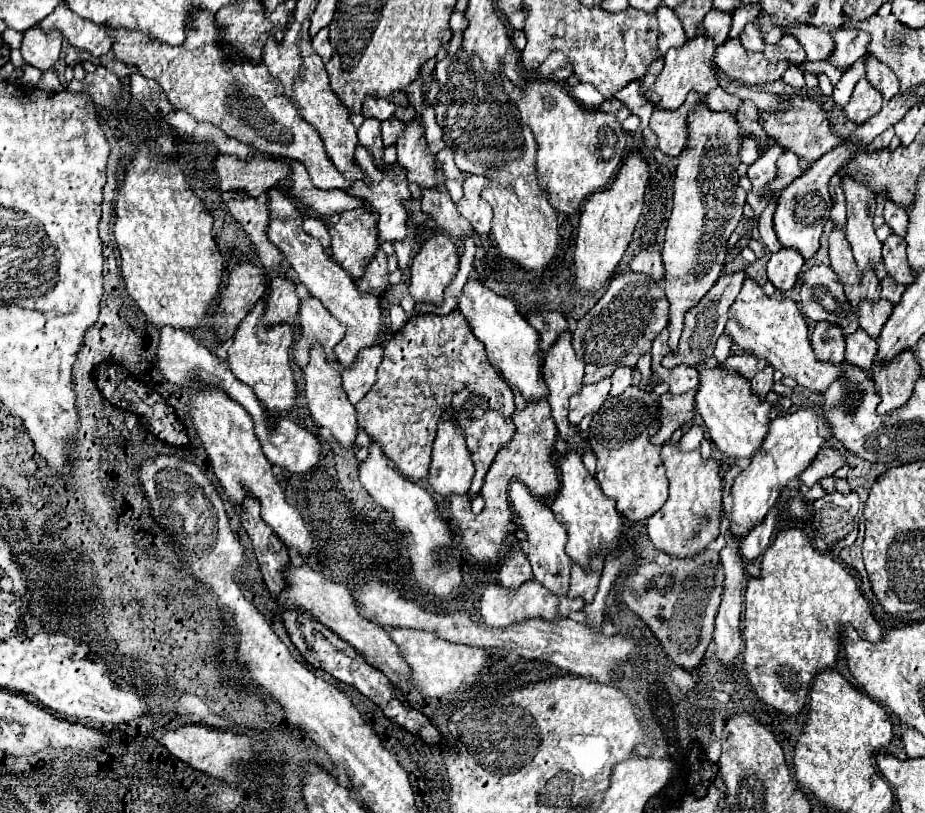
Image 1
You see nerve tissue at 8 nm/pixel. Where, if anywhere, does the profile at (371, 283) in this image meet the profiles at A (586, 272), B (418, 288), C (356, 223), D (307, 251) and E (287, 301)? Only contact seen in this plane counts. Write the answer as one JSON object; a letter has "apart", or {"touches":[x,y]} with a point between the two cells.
{"A":"apart","B":"apart","C":{"touches":[366,265]},"D":{"touches":[361,290]},"E":"apart"}

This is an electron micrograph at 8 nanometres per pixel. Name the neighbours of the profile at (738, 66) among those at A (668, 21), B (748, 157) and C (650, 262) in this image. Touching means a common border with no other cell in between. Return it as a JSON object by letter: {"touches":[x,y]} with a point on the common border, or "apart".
{"A":"apart","B":"apart","C":"apart"}

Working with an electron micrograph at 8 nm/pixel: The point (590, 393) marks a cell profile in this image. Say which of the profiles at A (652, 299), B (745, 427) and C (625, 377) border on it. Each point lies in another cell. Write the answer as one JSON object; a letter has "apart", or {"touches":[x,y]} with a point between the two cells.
{"A":{"touches":[596,381]},"B":"apart","C":{"touches":[610,387]}}

